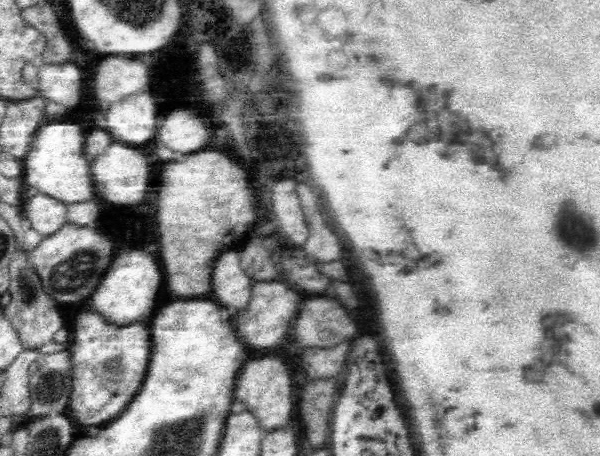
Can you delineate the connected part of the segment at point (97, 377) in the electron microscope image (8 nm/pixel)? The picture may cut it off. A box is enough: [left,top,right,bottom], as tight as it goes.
[67,312,149,424]

